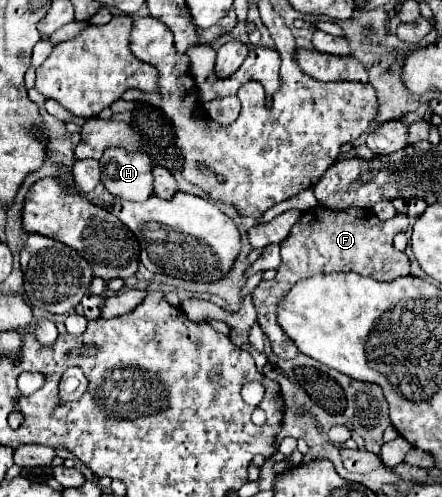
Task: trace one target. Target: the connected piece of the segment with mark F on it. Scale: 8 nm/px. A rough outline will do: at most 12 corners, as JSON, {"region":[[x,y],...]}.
{"region":[[314,206],[280,242],[252,292],[278,358],[300,350],[276,320],[292,284],[324,272],[410,274],[392,244],[408,218]]}

